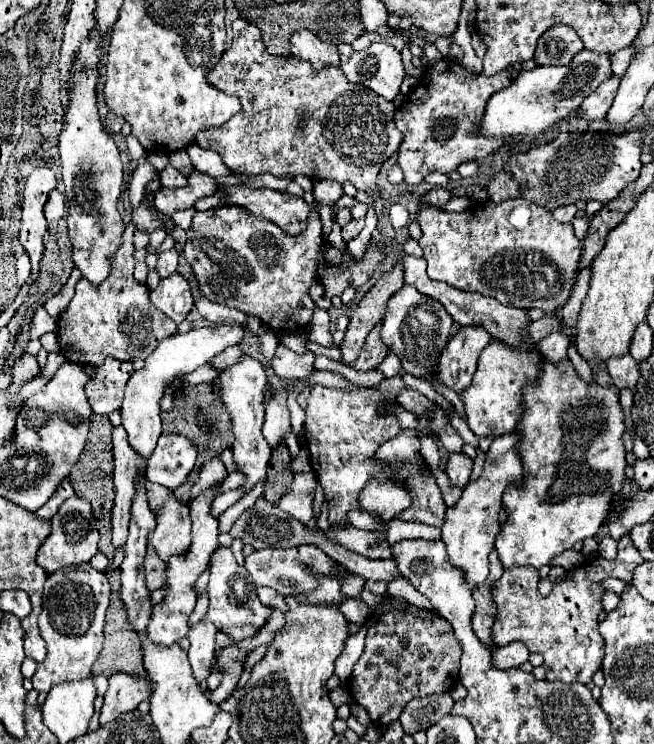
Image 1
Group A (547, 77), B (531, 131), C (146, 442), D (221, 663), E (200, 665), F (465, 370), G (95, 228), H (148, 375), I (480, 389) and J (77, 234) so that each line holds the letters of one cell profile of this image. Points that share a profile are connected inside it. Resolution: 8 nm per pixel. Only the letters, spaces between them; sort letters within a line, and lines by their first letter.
A B
C H
D
E
F
G J
I

